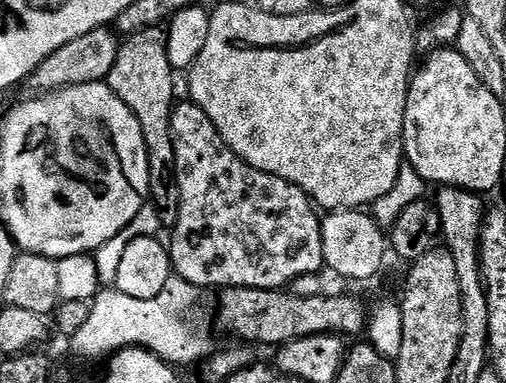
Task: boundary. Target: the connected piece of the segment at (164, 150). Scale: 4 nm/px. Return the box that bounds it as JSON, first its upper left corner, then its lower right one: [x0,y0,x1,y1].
[107,26,179,229]

